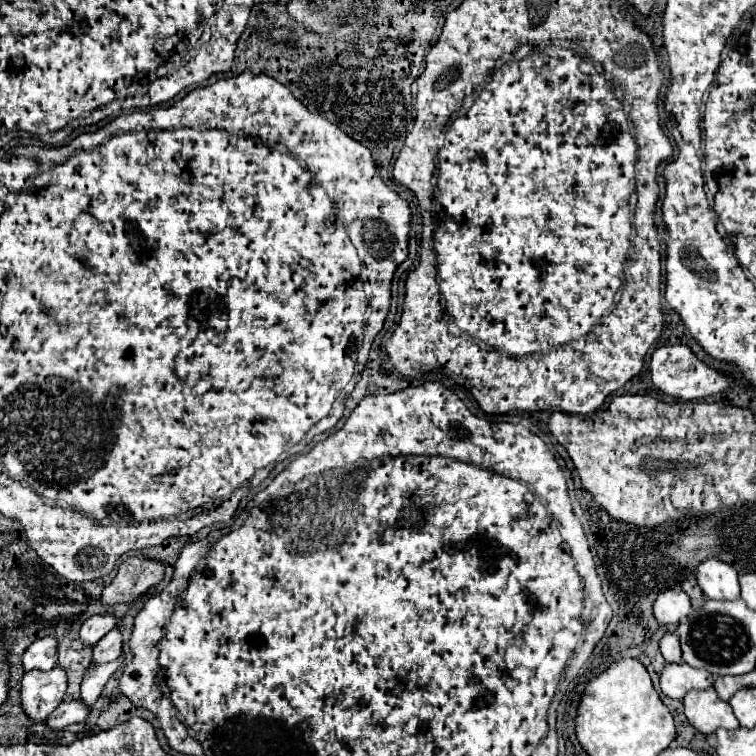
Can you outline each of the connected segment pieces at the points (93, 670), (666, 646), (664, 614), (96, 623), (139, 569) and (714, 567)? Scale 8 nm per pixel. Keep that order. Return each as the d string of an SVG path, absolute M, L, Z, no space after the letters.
M119 657L113 663L93 663L85 671L85 677L83 677L83 683L81 683L81 699L87 705L93 705L99 699L105 683L107 683L107 679L123 665L123 661L125 659Z
M667 633L659 641L659 649L661 649L661 655L665 657L667 663L683 663L681 645L679 645L679 639L677 639L677 633Z
M663 591L659 593L657 601L653 603L655 619L661 625L679 625L681 619L685 619L691 611L689 595L685 591Z
M103 613L103 615L93 615L85 619L81 625L81 639L85 645L95 645L105 633L109 633L117 625L117 617L113 613Z
M127 557L115 579L103 589L103 603L115 605L133 601L135 597L143 595L149 587L161 583L165 577L165 563L149 557Z
M707 559L697 567L697 583L707 599L739 599L737 571L717 559Z

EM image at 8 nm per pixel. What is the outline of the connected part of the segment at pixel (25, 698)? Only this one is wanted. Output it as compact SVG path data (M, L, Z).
M55 665L51 671L27 671L23 675L21 701L25 713L35 721L45 721L57 709L67 691L67 671Z

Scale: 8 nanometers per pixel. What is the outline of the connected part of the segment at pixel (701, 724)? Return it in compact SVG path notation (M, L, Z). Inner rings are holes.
M713 687L707 691L689 691L689 695L683 699L683 705L689 723L703 735L713 735L721 727L729 731L739 727L729 703L721 701Z

